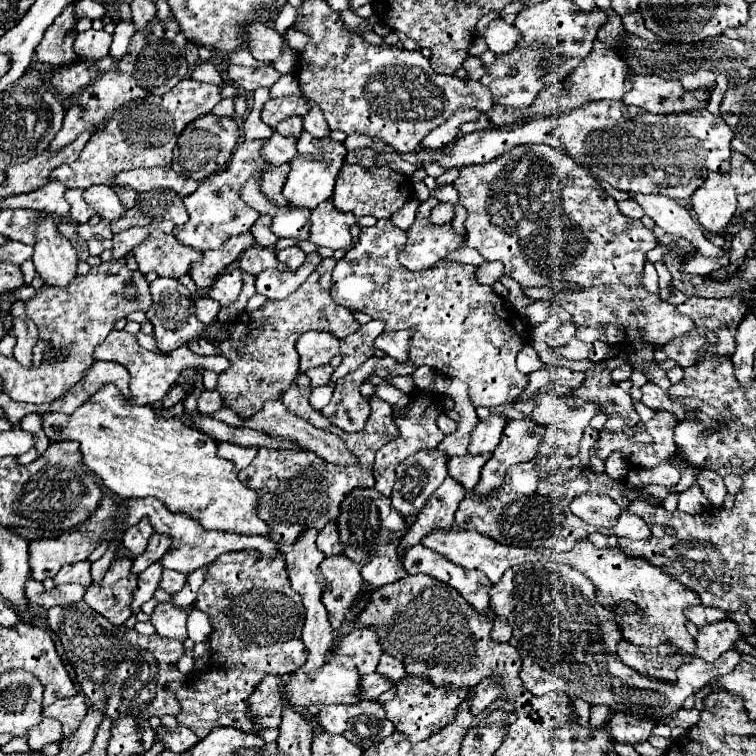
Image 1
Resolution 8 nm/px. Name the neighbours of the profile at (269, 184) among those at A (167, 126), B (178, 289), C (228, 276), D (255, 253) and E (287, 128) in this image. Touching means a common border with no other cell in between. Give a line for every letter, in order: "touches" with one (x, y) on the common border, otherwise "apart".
A: apart
B: apart
C: apart
D: apart
E: apart

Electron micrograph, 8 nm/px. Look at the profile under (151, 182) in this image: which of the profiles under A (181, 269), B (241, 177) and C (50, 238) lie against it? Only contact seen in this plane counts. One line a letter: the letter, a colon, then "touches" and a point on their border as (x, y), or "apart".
A: apart
B: touches (192, 192)
C: apart

